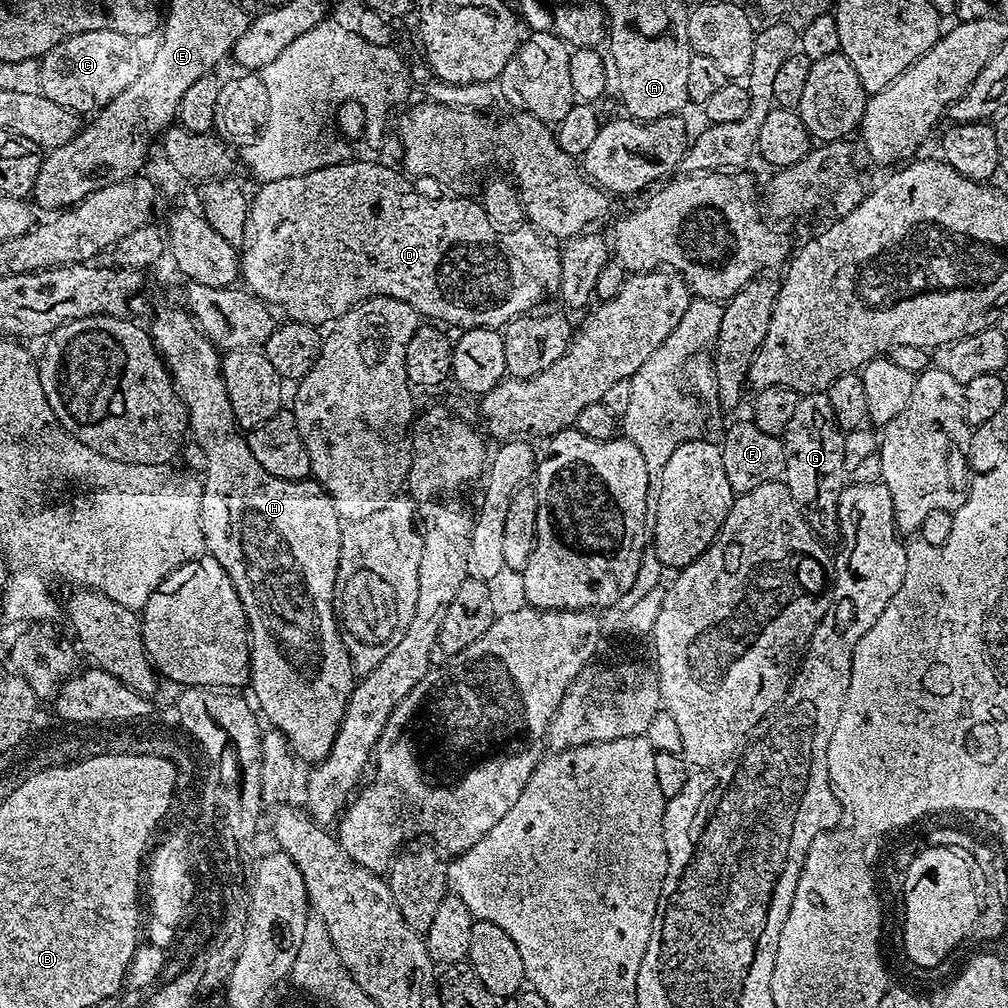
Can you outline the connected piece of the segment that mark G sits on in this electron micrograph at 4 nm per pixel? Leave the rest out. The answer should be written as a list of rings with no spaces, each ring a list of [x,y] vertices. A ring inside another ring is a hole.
[[[810,392],[801,395],[798,407],[794,409],[794,418],[782,434],[784,441],[784,475],[783,483],[787,484],[794,502],[800,507],[800,513],[817,534],[825,534],[834,528],[834,517],[838,513],[838,502],[846,486],[846,469],[844,467],[844,432],[834,416],[834,406],[824,392]]]

